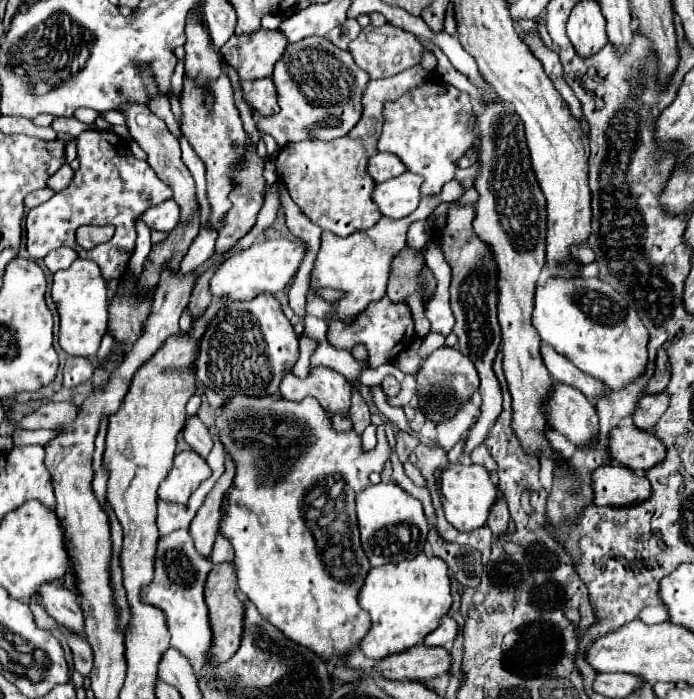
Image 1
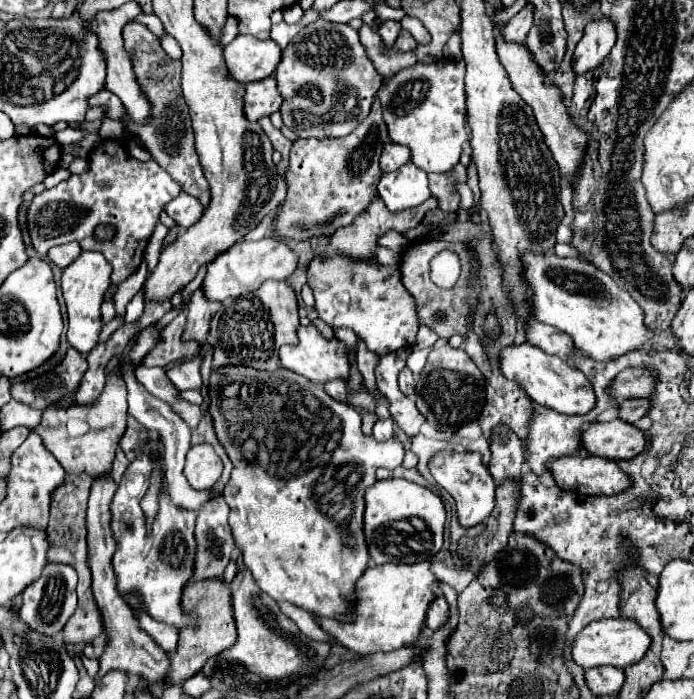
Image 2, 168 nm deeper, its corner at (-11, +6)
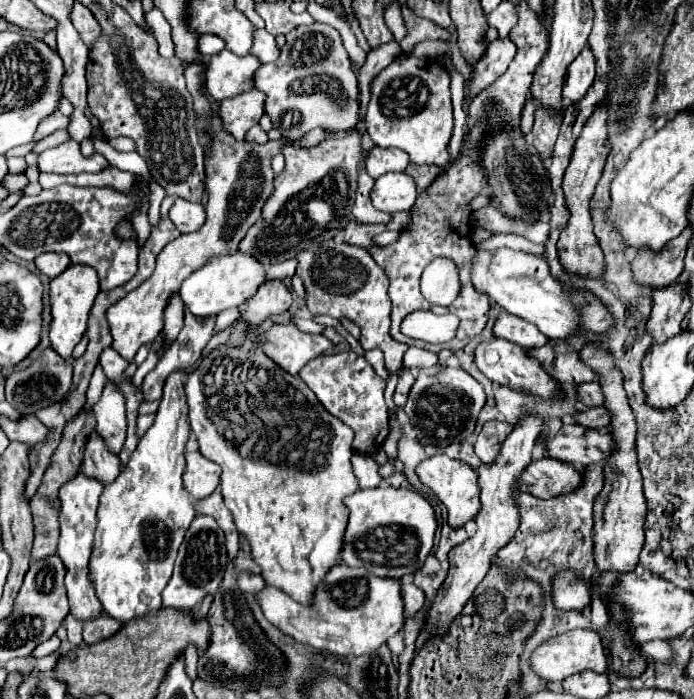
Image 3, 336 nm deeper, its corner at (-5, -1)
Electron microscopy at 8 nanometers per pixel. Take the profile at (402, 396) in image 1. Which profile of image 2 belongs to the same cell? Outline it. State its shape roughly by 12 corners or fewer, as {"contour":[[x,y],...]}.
{"contour":[[311,261],[331,327],[387,355],[415,343],[419,313],[397,269]]}

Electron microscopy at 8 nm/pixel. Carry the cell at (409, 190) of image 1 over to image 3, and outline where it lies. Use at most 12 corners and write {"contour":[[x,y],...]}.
{"contour":[[405,172],[375,180],[371,200],[389,214],[409,210],[417,186]]}

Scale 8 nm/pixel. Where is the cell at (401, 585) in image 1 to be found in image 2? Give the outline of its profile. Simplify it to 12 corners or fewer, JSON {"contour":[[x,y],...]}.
{"contour":[[431,561],[371,565],[353,625],[317,619],[357,655],[413,645],[437,597]]}

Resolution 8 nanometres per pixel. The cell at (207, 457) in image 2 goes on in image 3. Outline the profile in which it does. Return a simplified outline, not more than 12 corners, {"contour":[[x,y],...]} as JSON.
{"contour":[[187,452],[183,486],[195,500],[219,484],[221,468],[199,452]]}

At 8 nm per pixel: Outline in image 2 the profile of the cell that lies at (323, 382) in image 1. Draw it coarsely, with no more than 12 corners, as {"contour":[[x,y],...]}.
{"contour":[[299,327],[281,365],[313,383],[349,379],[345,343]]}

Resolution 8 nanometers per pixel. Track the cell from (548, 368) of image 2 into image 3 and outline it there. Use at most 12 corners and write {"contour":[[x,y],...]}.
{"contour":[[479,342],[475,364],[495,384],[557,394],[557,384],[521,346]]}

